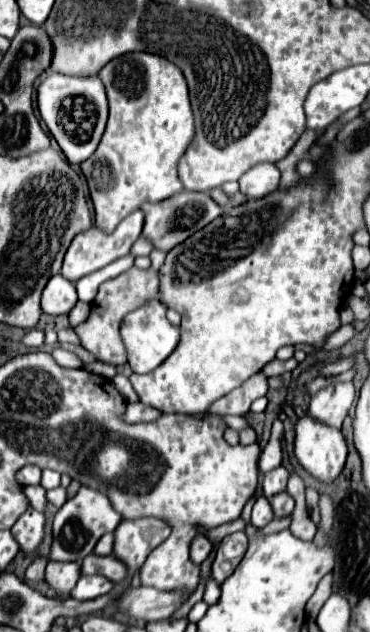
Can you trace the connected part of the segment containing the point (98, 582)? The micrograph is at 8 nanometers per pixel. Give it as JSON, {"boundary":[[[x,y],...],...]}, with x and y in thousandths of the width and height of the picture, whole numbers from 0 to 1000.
{"boundary":[[[219,911],[208,927],[192,934],[192,943],[203,949],[257,949],[278,940],[295,940],[305,934],[305,921],[278,911]]]}

